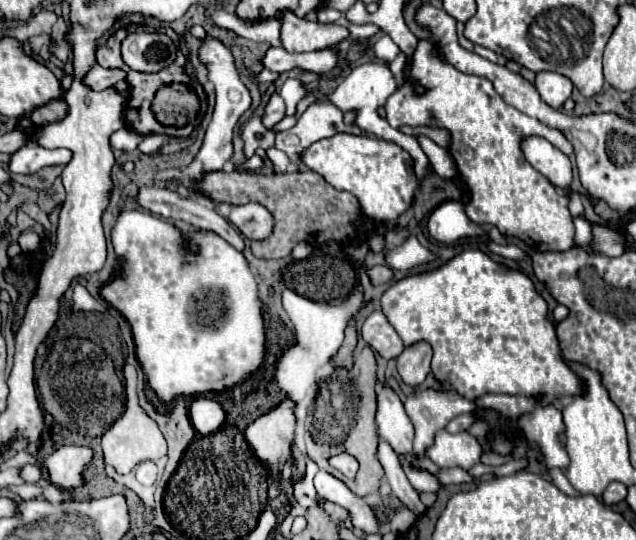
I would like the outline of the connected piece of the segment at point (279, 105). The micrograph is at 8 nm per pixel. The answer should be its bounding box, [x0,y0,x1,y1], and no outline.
[261,92,285,130]

